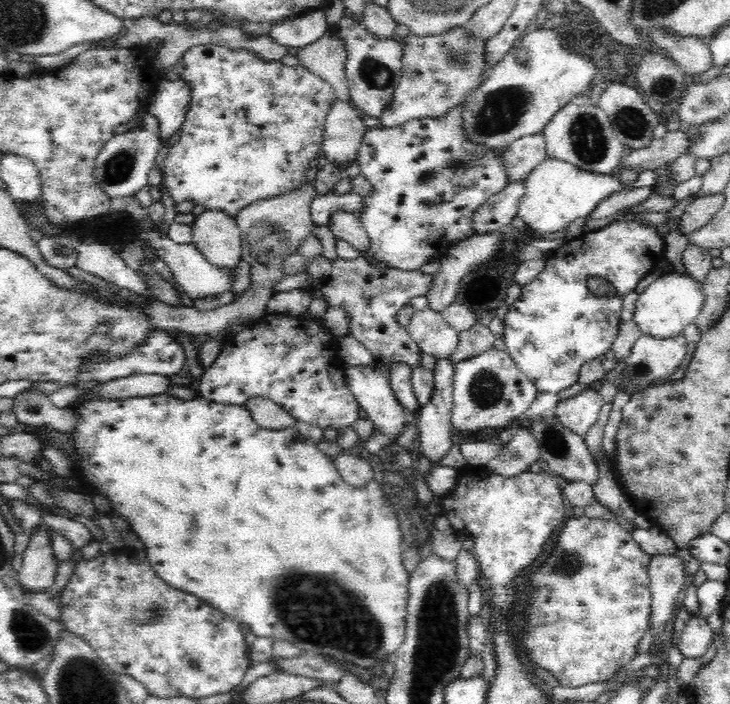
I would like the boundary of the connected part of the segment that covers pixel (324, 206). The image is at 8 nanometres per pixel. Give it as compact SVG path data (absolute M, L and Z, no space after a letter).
M326 192L314 196L311 203L312 222L316 225L328 225L334 212L346 211L355 214L356 211L362 210L362 206L364 206L364 198L356 193Z

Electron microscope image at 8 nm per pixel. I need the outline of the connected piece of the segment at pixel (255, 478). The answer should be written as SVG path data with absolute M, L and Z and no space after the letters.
M158 394L154 396L119 399L108 399L104 397L103 399L90 399L81 405L71 404L67 407L76 412L78 419L76 426L74 426L74 430L70 432L70 436L73 438L73 446L75 446L75 474L78 475L80 484L83 485L83 488L87 490L90 496L94 494L102 494L102 496L110 502L113 513L118 514L118 516L121 516L126 522L128 522L131 530L134 531L138 535L138 538L144 542L144 551L147 554L149 563L153 566L153 569L156 570L158 576L163 578L170 586L173 586L178 590L184 590L188 594L193 594L208 603L209 606L222 612L224 615L234 617L235 620L238 620L240 623L248 624L252 629L251 632L257 638L268 637L273 640L286 640L300 648L300 650L306 651L306 654L322 655L331 660L332 658L338 658L338 661L351 662L358 666L366 666L366 668L372 668L378 660L386 660L387 662L393 658L394 654L396 654L396 650L400 648L400 644L404 642L404 636L406 636L406 624L404 624L406 618L404 618L404 616L407 615L406 606L408 606L410 574L407 573L402 562L404 546L402 532L400 531L400 521L392 505L393 498L386 492L382 492L382 484L377 483L376 481L370 481L364 486L364 488L354 488L353 486L350 486L350 484L341 477L332 457L320 452L316 446L316 442L302 436L296 431L295 427L289 427L286 429L268 429L260 427L257 422L254 421L252 413L250 413L246 407L240 405L220 404L218 402L206 400L199 395L193 399L185 400L172 394Z

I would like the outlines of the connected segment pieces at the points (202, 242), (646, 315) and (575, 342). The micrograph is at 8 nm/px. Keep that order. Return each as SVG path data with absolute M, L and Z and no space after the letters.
M201 209L195 212L195 219L190 225L193 234L192 243L200 249L200 253L204 254L206 259L215 266L227 268L236 274L238 264L243 258L241 236L236 219L222 210Z
M669 272L654 280L642 294L638 294L633 320L638 325L642 335L654 338L674 338L684 332L686 326L696 323L706 302L703 282L697 282L688 274Z
M637 213L590 226L582 235L564 242L546 258L542 273L523 287L520 298L510 305L504 318L506 350L516 368L536 385L539 392L556 394L578 382L578 372L583 364L610 354L618 336L622 298L657 268L660 258L665 258L664 239L653 224L641 221Z

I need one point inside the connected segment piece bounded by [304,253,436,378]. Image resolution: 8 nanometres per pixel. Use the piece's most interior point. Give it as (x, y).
(372, 294)

